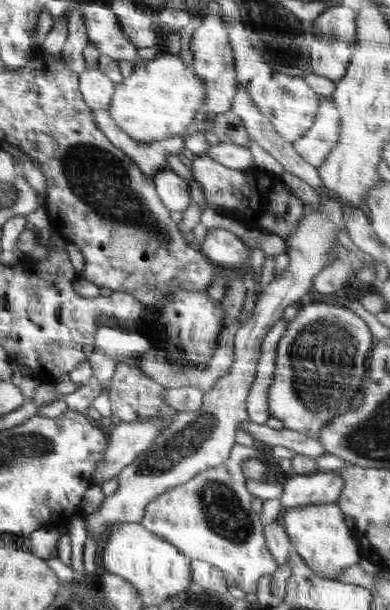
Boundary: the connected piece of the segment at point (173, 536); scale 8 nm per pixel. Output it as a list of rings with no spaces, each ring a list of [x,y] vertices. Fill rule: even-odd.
[[[236,443],[230,451],[230,456],[221,464],[199,472],[186,483],[177,488],[169,489],[162,495],[155,497],[145,507],[145,514],[140,525],[171,543],[184,557],[191,560],[203,560],[215,565],[226,574],[232,585],[240,587],[246,593],[256,593],[256,587],[260,577],[267,573],[277,571],[278,565],[273,561],[271,553],[266,547],[263,526],[260,515],[253,511],[252,496],[248,494],[245,483],[246,478],[241,471],[241,463],[244,459],[259,459],[263,449],[247,447]]]

